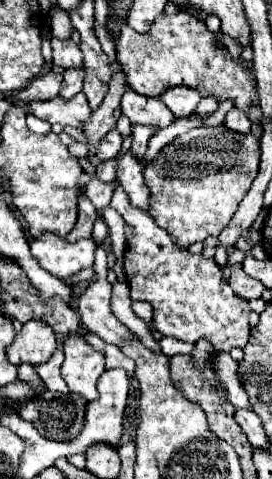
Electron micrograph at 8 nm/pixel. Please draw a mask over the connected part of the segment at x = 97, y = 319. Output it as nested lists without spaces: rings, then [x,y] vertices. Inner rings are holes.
[[[97,247],[95,253],[95,281],[81,293],[77,299],[81,323],[91,333],[99,335],[105,343],[113,343],[121,347],[123,343],[133,341],[133,333],[111,313],[111,285],[107,281],[107,251],[105,247]]]

